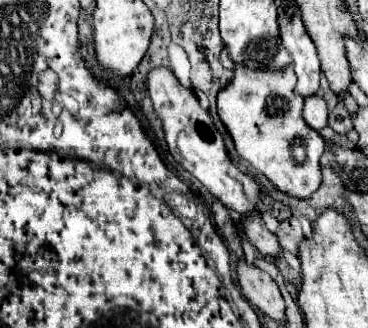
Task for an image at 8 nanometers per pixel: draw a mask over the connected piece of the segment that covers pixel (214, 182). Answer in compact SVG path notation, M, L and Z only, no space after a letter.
M157 66L147 74L147 92L151 96L153 110L163 124L165 142L171 156L229 210L241 216L259 210L259 184L233 166L225 148L223 134L213 124L209 110L201 106L199 98L189 88L185 88L165 66Z

